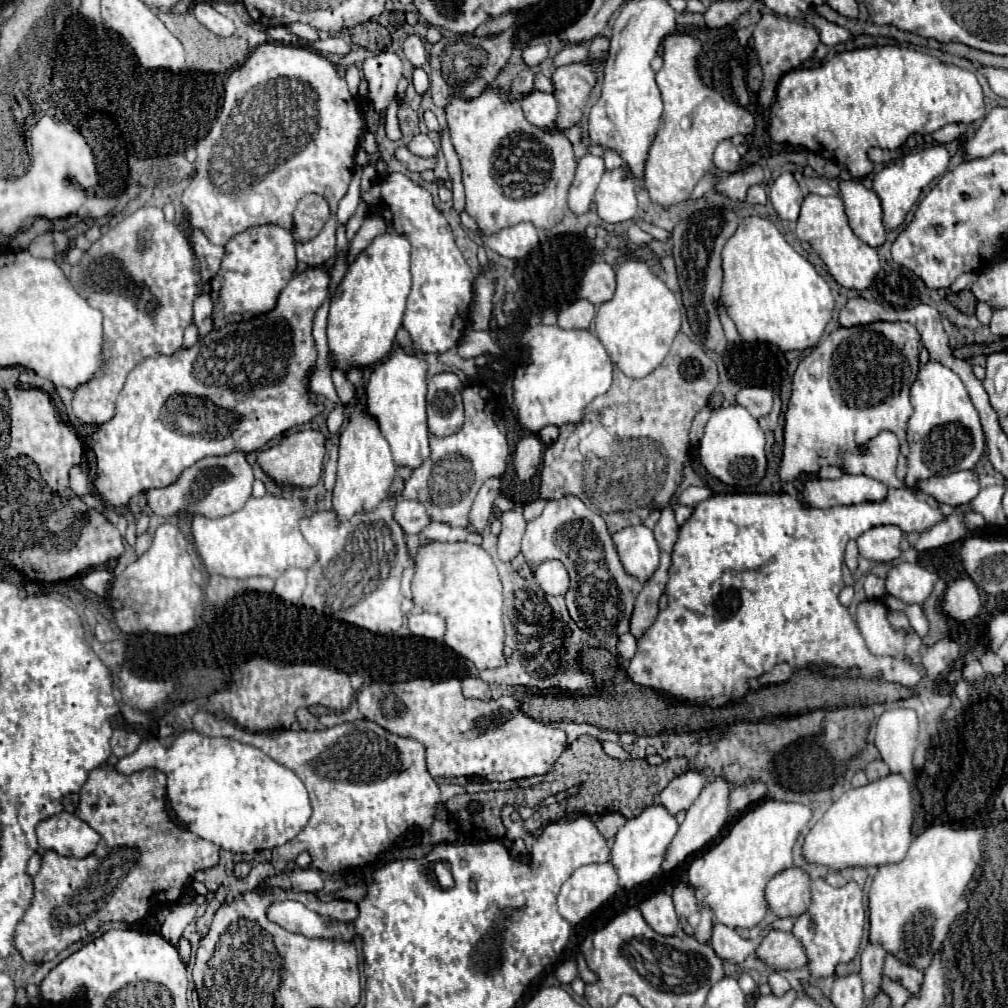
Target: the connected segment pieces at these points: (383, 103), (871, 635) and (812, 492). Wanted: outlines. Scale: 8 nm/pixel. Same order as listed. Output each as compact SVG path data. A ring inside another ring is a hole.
M382 52L364 62L364 76L370 86L370 102L378 112L382 112L396 96L396 86L402 78L404 62L394 52Z
M866 600L858 606L856 622L858 630L866 640L866 646L876 656L904 656L904 634L892 630L888 624L888 608L880 600Z
M844 474L838 480L806 480L802 496L810 506L830 508L830 506L848 506L860 502L878 502L886 496L886 486L870 476L850 476Z

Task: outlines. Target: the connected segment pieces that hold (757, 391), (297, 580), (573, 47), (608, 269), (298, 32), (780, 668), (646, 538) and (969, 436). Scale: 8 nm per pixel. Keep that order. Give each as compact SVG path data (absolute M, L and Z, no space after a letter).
M758 386L742 388L736 394L736 402L744 406L754 418L766 416L772 410L772 400L774 400L774 394L768 388L758 388Z
M288 568L278 580L276 580L276 594L292 604L298 604L302 592L306 588L306 572L300 568Z
M582 42L578 44L564 44L564 48L552 58L554 66L564 66L564 64L572 64L572 62L582 62L588 56L588 46L584 46Z
M594 262L584 274L580 296L592 302L594 306L600 306L614 296L614 290L616 290L616 280L612 266L608 266L606 262Z
M294 22L294 24L286 26L286 30L288 30L290 34L294 34L294 36L298 36L300 40L306 40L306 42L310 42L310 44L318 40L318 32L316 32L312 26L308 26L308 24Z
M778 664L770 672L766 672L764 676L760 676L758 682L762 686L770 686L770 684L776 686L776 684L786 684L790 678L792 678L792 668L788 664Z
M642 524L628 526L612 534L612 540L618 548L626 572L630 572L640 582L646 582L658 568L658 556L660 556L652 530L648 530Z
M930 360L920 366L918 378L910 388L910 402L914 414L908 420L908 474L906 486L912 488L916 480L930 476L946 476L958 470L970 470L984 454L984 432L978 412L958 378L944 364Z

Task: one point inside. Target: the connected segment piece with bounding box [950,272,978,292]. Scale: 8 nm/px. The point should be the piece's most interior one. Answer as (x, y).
(966, 280)

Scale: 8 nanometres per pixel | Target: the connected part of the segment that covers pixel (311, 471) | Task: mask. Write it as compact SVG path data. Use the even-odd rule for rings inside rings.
M302 430L292 436L282 438L276 446L268 448L258 456L258 464L262 470L274 478L278 484L294 484L294 486L314 486L322 478L322 466L326 456L326 436L320 430Z

